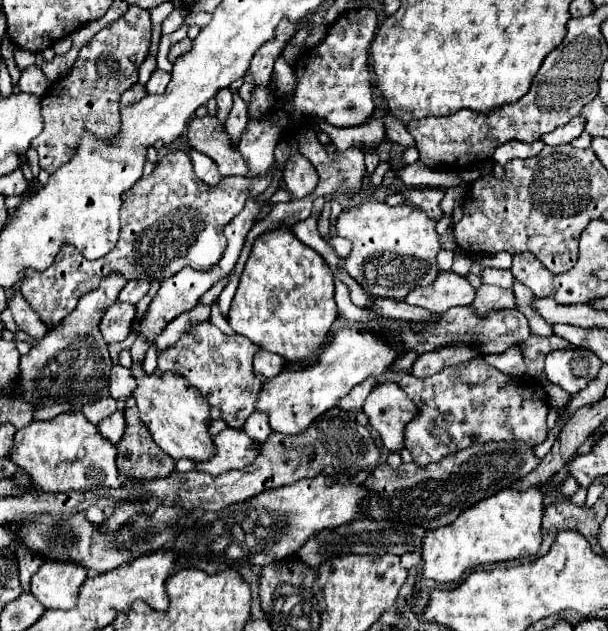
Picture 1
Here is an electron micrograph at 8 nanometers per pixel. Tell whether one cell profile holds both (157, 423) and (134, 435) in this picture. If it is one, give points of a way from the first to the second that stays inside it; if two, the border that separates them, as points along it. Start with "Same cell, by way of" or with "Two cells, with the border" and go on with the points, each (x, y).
Two cells, with the border (132, 396), (136, 399), (139, 418), (148, 428), (154, 443), (166, 455), (177, 461)

